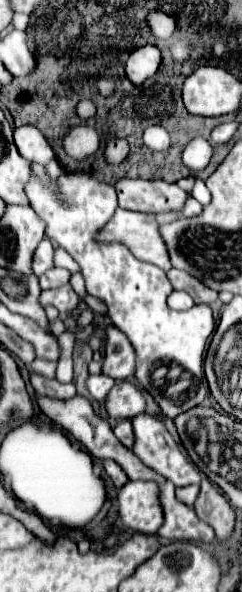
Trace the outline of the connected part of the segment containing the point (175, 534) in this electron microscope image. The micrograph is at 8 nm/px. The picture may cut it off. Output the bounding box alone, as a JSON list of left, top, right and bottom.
[158,483,214,543]

